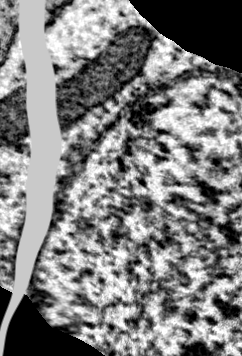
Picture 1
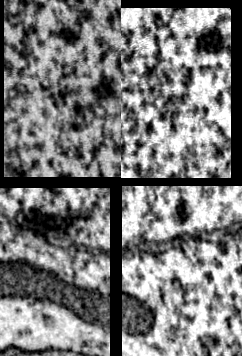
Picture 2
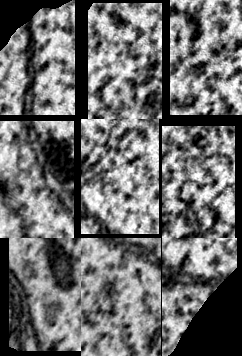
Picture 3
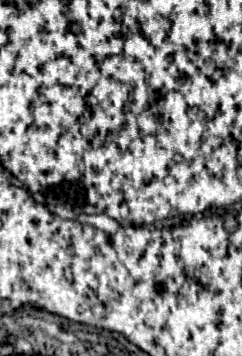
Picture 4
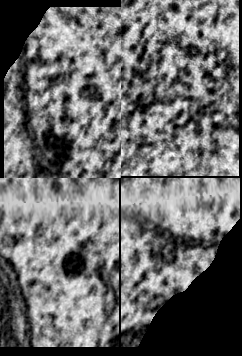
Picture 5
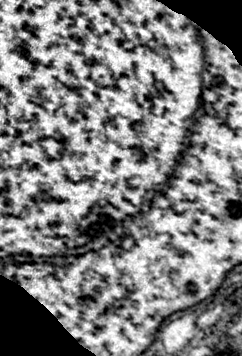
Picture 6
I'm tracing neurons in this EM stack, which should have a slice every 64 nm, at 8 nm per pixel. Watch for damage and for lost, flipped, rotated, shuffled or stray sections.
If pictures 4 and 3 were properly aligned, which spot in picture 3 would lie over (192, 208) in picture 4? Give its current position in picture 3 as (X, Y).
(155, 247)

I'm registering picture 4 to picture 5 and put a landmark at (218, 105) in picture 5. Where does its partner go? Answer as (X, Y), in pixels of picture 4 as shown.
(182, 61)

